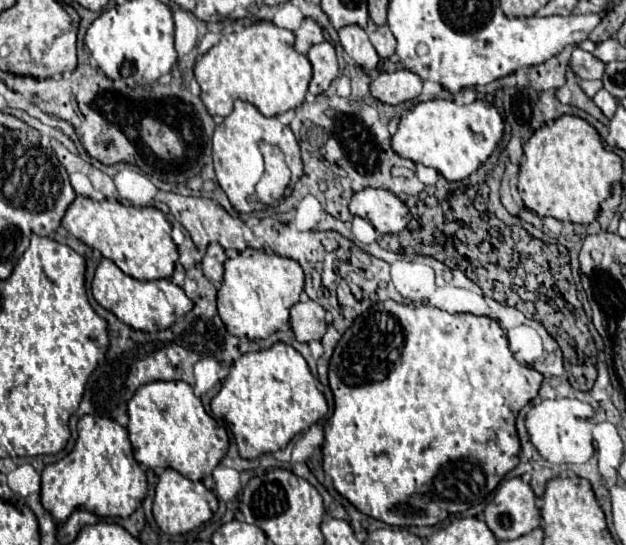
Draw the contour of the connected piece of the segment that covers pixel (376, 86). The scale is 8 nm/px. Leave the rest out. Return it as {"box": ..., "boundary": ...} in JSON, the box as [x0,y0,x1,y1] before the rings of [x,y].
{"box":[369,69,423,105],"boundary":[[[407,69],[393,73],[379,73],[369,85],[371,95],[387,105],[399,105],[403,101],[411,101],[421,95],[421,89],[423,89],[421,77],[417,77]]]}

